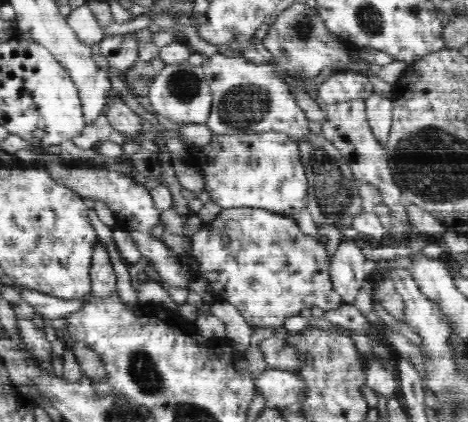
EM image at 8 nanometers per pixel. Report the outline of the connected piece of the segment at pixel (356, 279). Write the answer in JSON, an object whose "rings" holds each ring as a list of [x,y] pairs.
{"rings":[[[356,240],[341,242],[332,255],[330,278],[334,290],[344,303],[353,303],[362,283],[368,278],[370,264]]]}

